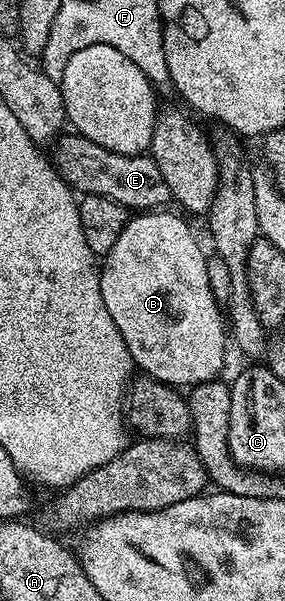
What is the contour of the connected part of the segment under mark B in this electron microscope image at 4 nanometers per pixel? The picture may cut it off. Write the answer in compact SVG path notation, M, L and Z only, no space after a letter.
M145 210L140 214L134 215L123 226L119 238L115 238L115 246L104 257L103 267L101 268L101 293L103 294L103 306L107 306L107 314L111 314L111 322L119 326L119 334L123 334L123 342L127 342L127 350L131 354L134 365L144 375L149 376L152 380L158 380L164 384L174 386L192 386L202 384L208 380L216 380L222 374L225 368L225 340L227 344L227 320L223 315L222 305L212 293L211 285L208 282L208 264L207 253L201 249L201 244L197 241L195 233L189 229L189 224L184 220L184 215L176 216L170 210Z

